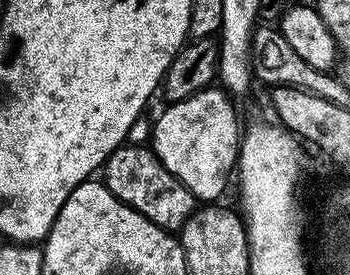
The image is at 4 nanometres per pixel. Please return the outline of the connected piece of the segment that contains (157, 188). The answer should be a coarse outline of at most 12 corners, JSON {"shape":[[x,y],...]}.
{"shape":[[124,143],[101,180],[172,234],[197,207],[150,147]]}

